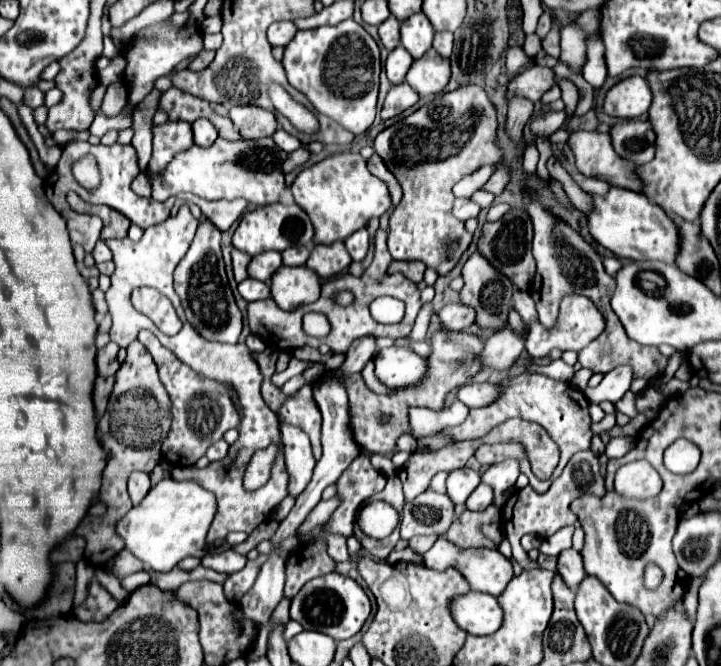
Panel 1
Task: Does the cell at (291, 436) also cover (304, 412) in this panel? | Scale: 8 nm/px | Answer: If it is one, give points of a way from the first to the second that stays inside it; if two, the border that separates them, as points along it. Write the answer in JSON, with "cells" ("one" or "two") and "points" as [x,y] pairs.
{"cells":"two","points":[[288,424],[297,426],[309,436],[314,458],[317,461]]}

